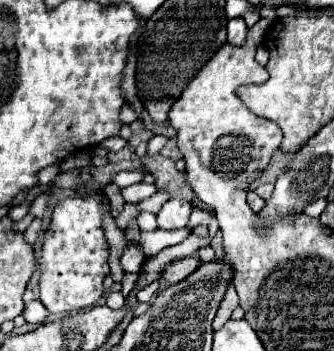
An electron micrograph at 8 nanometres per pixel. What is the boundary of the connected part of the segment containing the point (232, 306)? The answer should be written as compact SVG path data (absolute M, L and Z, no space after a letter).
M228 286L226 296L224 296L224 300L222 300L220 308L218 308L218 314L216 314L216 318L214 318L212 328L214 328L214 330L220 330L220 328L230 320L232 312L234 312L236 308L238 308L238 296L236 296L236 290Z

